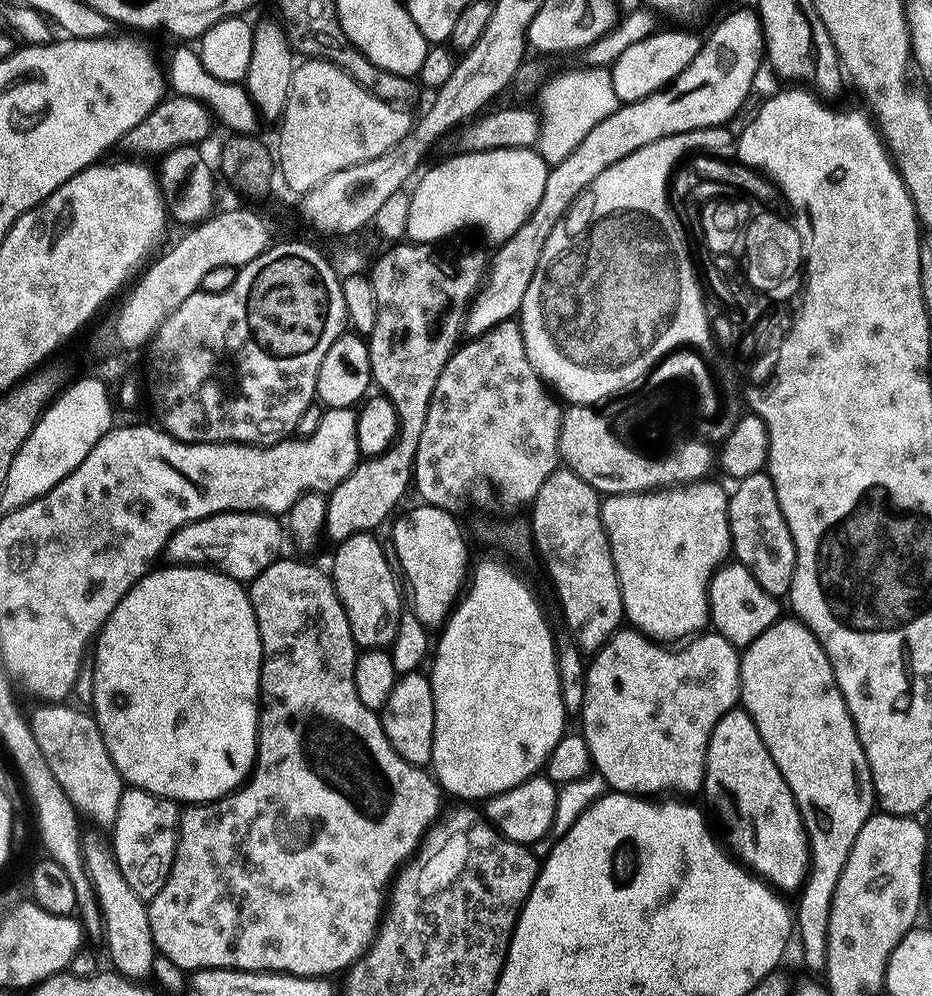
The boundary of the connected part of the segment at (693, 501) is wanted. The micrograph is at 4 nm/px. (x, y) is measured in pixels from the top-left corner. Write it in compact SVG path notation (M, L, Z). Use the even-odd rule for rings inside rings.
M697 482L687 486L677 486L659 492L642 492L638 496L609 496L602 503L602 518L604 528L608 532L608 541L612 547L614 566L618 570L618 578L622 586L622 598L624 599L624 615L627 623L637 632L650 637L665 646L673 642L684 642L697 634L703 633L709 627L708 591L716 577L718 569L729 563L732 551L732 535L730 534L730 518L728 517L729 489L720 484L708 484L709 482Z

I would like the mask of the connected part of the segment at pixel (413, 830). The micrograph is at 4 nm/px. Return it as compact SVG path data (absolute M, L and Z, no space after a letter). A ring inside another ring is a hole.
M281 558L270 566L270 570L252 581L250 595L264 647L264 670L260 674L260 750L256 770L244 787L231 792L226 798L214 804L198 804L183 809L176 861L166 886L158 898L150 902L150 926L157 953L168 956L187 974L202 970L230 970L274 972L301 978L332 978L335 972L347 973L372 949L386 915L390 889L401 867L419 853L424 837L441 819L446 796L431 771L406 762L406 758L394 750L390 738L384 733L383 719L362 706L362 698L358 698L358 686L354 682L358 649L354 634L350 634L350 618L346 618L346 610L338 598L331 575L312 564Z

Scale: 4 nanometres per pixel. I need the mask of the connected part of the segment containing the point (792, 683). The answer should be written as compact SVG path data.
M782 618L758 642L743 649L740 658L740 699L743 711L754 718L770 758L782 770L782 778L790 786L798 802L798 810L808 831L808 847L812 850L812 867L802 891L799 893L800 909L794 912L794 924L798 929L798 944L804 947L804 964L812 972L828 971L828 939L830 938L830 914L834 906L834 894L838 882L850 862L850 850L862 834L862 826L877 811L876 787L870 770L870 762L864 753L858 730L852 721L846 698L838 686L834 666L826 654L824 644L800 620Z

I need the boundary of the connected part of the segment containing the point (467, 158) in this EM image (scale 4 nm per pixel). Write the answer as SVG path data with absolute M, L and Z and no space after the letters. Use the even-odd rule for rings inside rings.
M494 150L493 152L469 152L467 154L459 154L453 160L448 160L445 164L440 164L437 168L432 168L428 173L425 171L419 177L418 183L415 185L414 191L411 193L412 201L410 202L410 216L407 239L414 244L434 244L439 245L440 240L444 240L447 236L452 236L455 232L464 232L467 228L477 228L478 231L484 232L484 236L488 240L493 240L496 246L507 243L508 240L514 238L518 230L527 222L530 217L535 214L538 204L542 200L542 196L546 191L546 182L550 171L550 165L540 156L536 150Z

